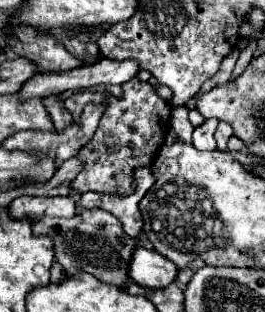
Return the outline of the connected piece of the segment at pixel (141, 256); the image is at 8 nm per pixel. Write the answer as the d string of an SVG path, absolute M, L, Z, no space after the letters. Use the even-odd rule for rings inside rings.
M137 247L133 253L129 277L143 287L167 287L177 277L177 265L163 257L161 253L145 247Z

